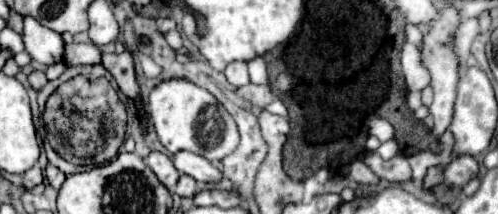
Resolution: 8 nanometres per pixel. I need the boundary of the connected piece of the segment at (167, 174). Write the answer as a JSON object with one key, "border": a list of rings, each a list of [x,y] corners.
{"border":[[[151,152],[149,156],[145,156],[145,164],[155,172],[155,176],[173,192],[175,184],[181,176],[181,172],[173,166],[171,158],[167,158],[163,152]]]}

